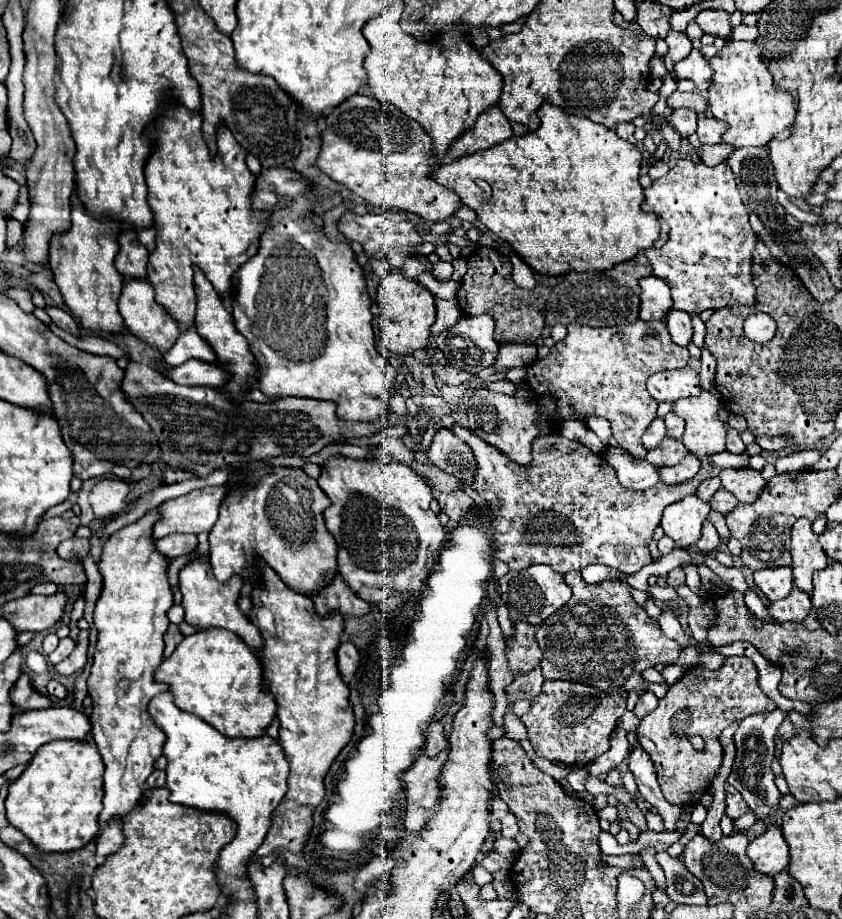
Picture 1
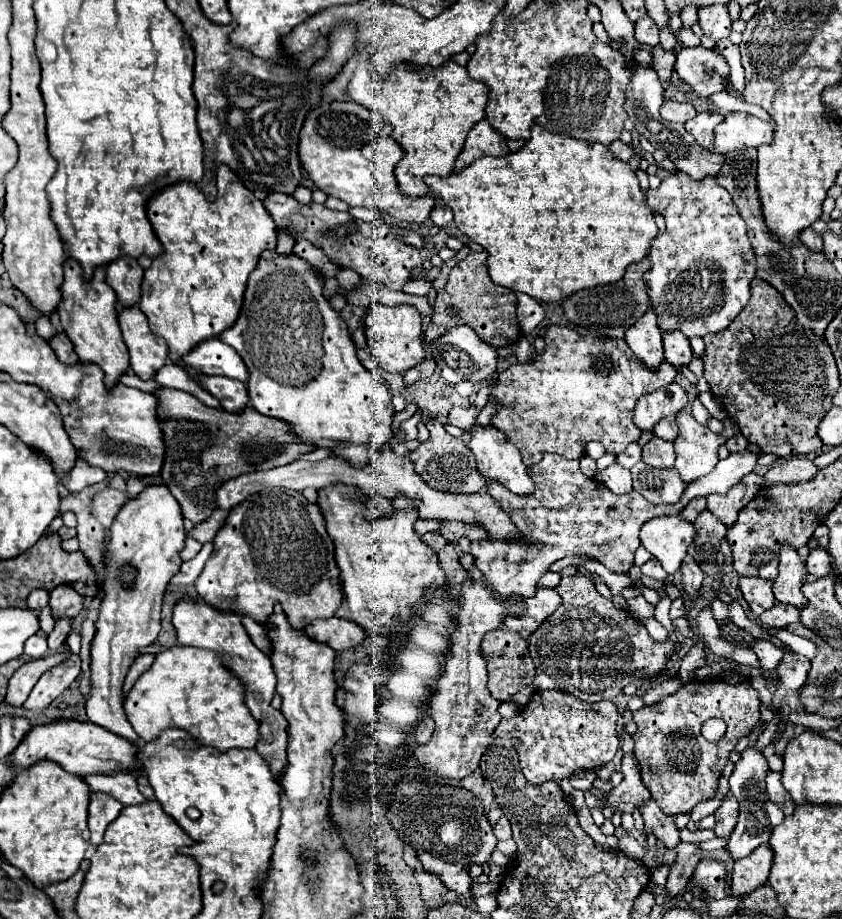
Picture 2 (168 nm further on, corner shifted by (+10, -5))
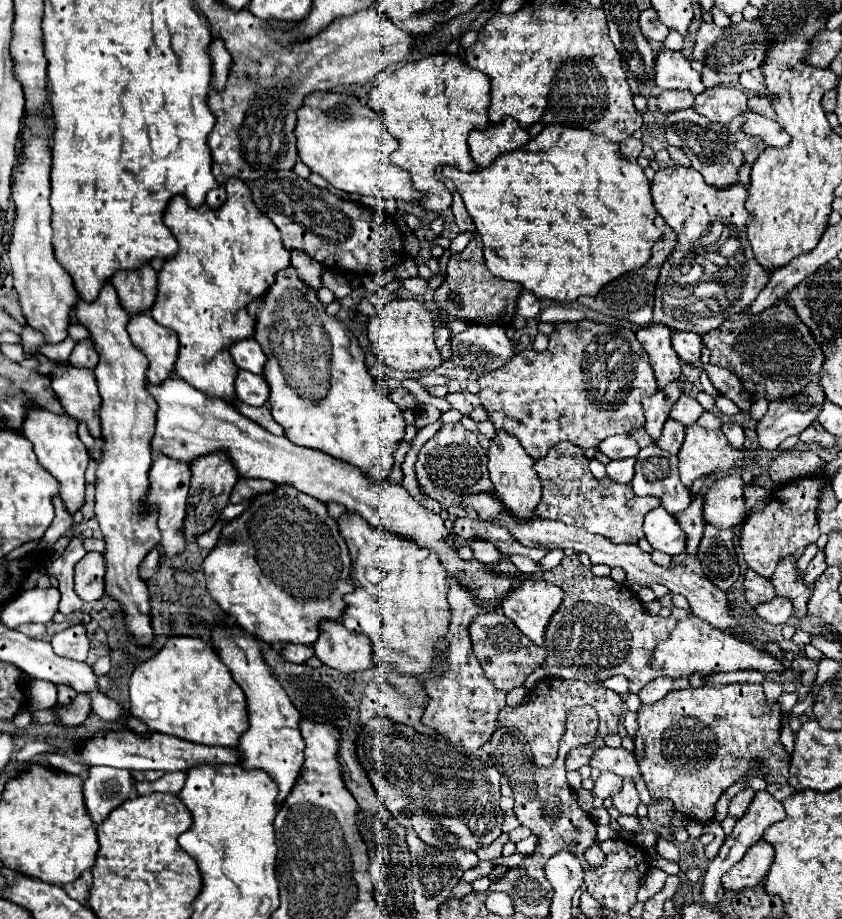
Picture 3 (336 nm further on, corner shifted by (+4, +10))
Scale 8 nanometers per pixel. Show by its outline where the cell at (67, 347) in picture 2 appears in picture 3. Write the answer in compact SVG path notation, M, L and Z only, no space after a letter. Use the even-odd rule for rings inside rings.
M89 338L87 340L81 340L75 346L75 350L73 350L71 358L69 358L69 362L73 366L77 366L77 368L89 368L89 370L93 370L97 366L97 360L99 360L97 358L97 352L95 352L93 342Z

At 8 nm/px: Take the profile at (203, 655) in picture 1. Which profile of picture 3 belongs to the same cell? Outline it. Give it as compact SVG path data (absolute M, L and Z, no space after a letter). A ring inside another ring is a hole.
M169 638L163 650L135 668L129 688L131 714L159 734L177 736L195 744L233 748L249 728L243 690L231 680L229 668L219 660L215 650L199 638Z

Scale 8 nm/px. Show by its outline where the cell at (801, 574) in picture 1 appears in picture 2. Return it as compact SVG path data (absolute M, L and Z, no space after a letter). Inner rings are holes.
M787 543L779 549L779 559L781 559L779 575L777 575L775 583L773 583L775 599L801 609L807 603L805 595L801 593L801 587L807 581L805 561L795 551L795 547L787 547Z

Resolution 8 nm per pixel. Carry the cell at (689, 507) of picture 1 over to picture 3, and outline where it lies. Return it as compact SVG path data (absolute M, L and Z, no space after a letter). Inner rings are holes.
M661 506L645 516L643 532L653 550L665 552L669 556L679 556L685 552L685 532L677 520Z

